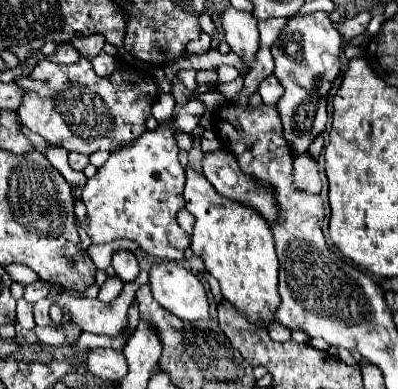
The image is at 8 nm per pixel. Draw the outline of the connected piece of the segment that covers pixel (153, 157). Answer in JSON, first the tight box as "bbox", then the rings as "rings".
{"bbox":[82,100,204,262],"rings":[[[188,100],[180,114],[154,132],[146,130],[136,142],[112,152],[98,174],[84,186],[82,200],[88,210],[88,236],[92,244],[104,244],[114,238],[128,238],[136,242],[146,254],[168,258],[170,262],[184,258],[184,248],[190,244],[188,234],[178,226],[176,212],[184,208],[184,170],[178,162],[178,144],[174,134],[190,134],[196,130],[204,104]]]}

